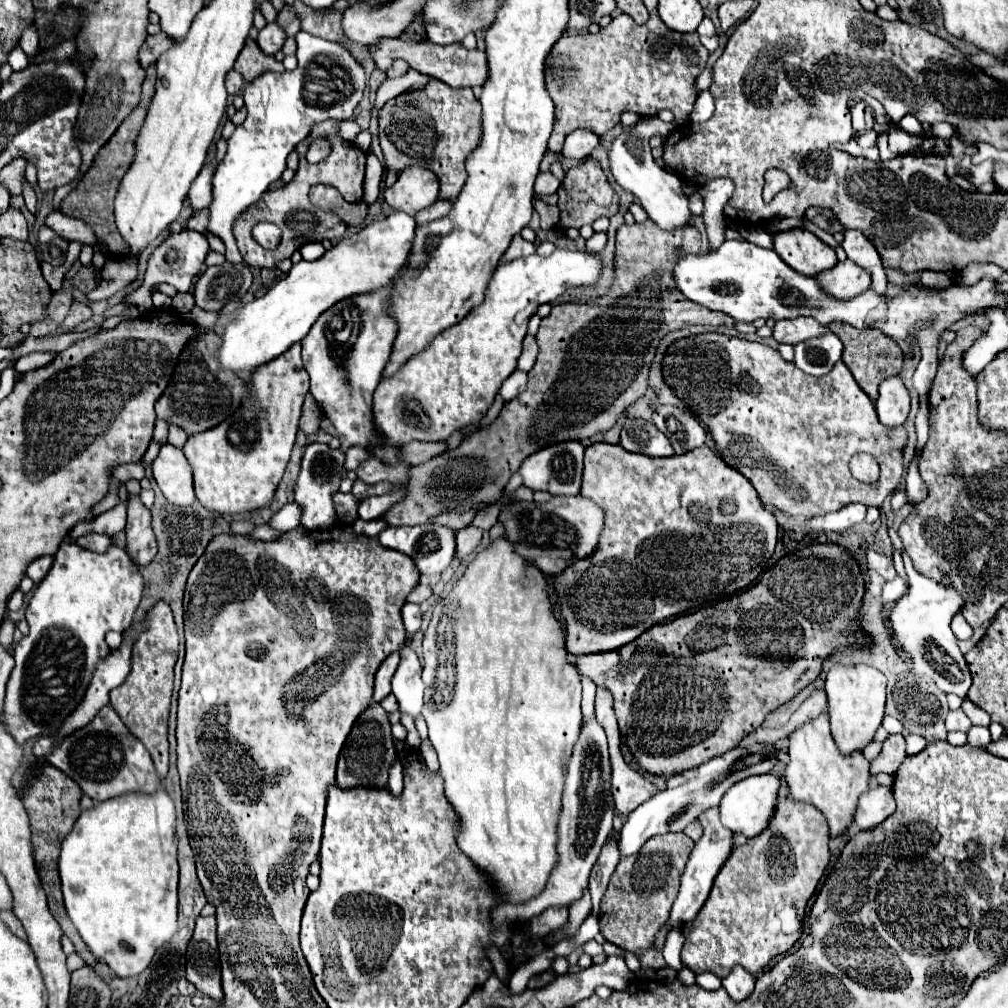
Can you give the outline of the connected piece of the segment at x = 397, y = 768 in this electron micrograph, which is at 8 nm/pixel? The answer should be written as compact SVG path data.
M396 759L396 763L392 765L390 769L390 781L388 781L388 789L394 793L394 795L400 795L402 789L404 789L404 775L402 775L402 765L400 761Z

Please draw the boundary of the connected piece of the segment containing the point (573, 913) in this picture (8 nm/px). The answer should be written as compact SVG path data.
M588 889L585 890L581 899L572 903L569 907L570 931L568 937L574 937L584 919L592 910L591 896Z

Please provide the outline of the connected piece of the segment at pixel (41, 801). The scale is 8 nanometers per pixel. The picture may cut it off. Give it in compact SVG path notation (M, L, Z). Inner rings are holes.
M42 763L40 773L36 777L32 777L26 787L24 787L24 807L30 815L30 823L32 823L32 843L34 843L34 859L36 859L36 869L42 881L42 887L46 891L48 897L48 905L52 905L52 915L54 919L60 923L64 935L70 937L70 941L74 943L78 955L88 963L94 965L96 957L88 951L86 943L80 939L76 927L72 925L70 917L66 915L64 903L62 903L62 891L60 891L60 877L58 877L58 855L60 855L60 843L64 841L64 837L72 831L72 825L76 823L78 815L80 815L80 797L82 797L82 789L62 771L54 769L50 763Z

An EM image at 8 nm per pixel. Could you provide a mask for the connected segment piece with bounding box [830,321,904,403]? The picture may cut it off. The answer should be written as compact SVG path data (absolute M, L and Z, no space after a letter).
M830 323L830 329L842 339L844 343L844 353L842 353L842 361L846 363L846 367L852 371L856 383L862 387L862 391L870 397L872 403L876 403L878 399L878 385L900 373L902 363L904 363L904 353L902 349L890 339L886 337L882 331L878 329L856 329L848 323Z

